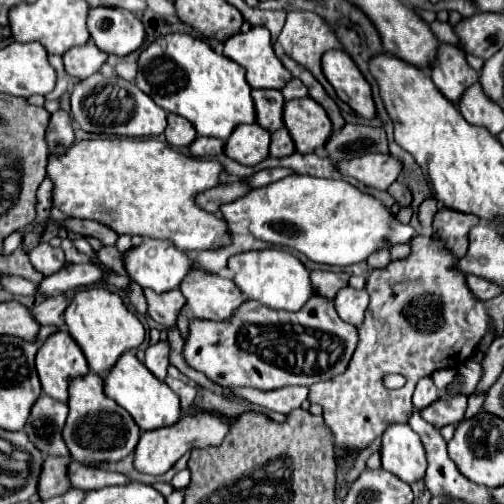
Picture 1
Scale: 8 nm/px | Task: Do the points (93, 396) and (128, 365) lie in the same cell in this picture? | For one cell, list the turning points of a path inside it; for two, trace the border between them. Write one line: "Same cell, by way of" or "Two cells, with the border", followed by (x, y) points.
Two cells, with the border (103, 377), (105, 394), (129, 412), (142, 431)

